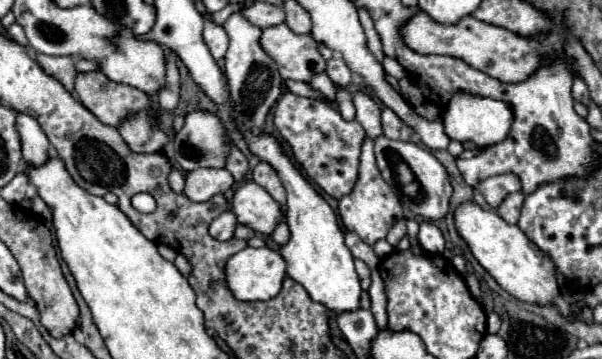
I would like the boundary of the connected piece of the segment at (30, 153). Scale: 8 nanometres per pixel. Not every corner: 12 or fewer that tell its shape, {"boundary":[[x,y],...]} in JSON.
{"boundary":[[18,114],[16,128],[26,166],[42,166],[50,142],[28,114]]}

